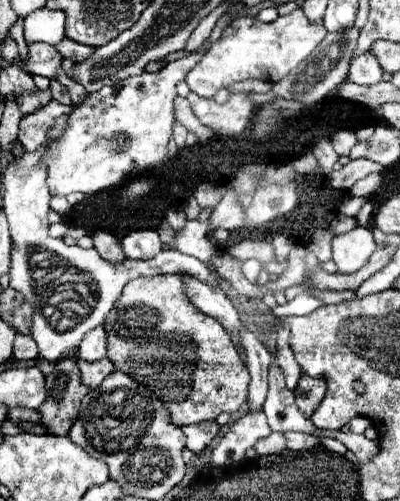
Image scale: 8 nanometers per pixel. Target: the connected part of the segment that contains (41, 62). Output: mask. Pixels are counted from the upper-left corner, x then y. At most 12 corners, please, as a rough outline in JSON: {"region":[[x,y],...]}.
{"region":[[48,43],[28,47],[28,63],[20,63],[34,75],[56,79],[64,57]]}

